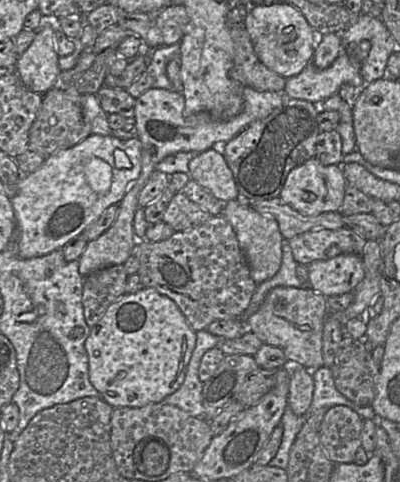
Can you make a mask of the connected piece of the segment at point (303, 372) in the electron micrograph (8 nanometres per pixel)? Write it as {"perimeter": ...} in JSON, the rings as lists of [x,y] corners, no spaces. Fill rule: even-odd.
{"perimeter":[[[289,361],[284,367],[290,375],[288,405],[296,415],[303,415],[309,409],[314,391],[312,373],[296,361]]]}

